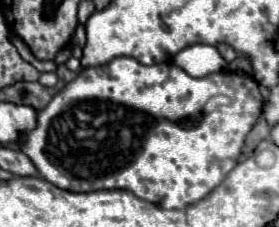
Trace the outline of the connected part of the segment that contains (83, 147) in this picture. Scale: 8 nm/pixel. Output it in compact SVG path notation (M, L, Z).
M115 57L113 61L97 67L87 67L83 69L71 83L65 85L63 91L59 91L47 107L43 107L37 115L37 127L27 135L27 141L23 143L21 151L33 161L37 167L39 175L47 181L51 181L55 187L67 189L67 191L97 191L97 189L127 189L139 199L153 203L157 207L169 207L169 209L185 209L197 201L201 201L215 185L223 181L223 177L237 165L237 159L241 155L243 143L247 133L255 127L259 121L259 115L263 111L263 97L259 93L259 85L253 77L245 77L233 71L221 71L221 73L211 73L207 77L195 79L187 75L181 67L171 65L171 61L157 63L157 65L143 65L133 57Z

